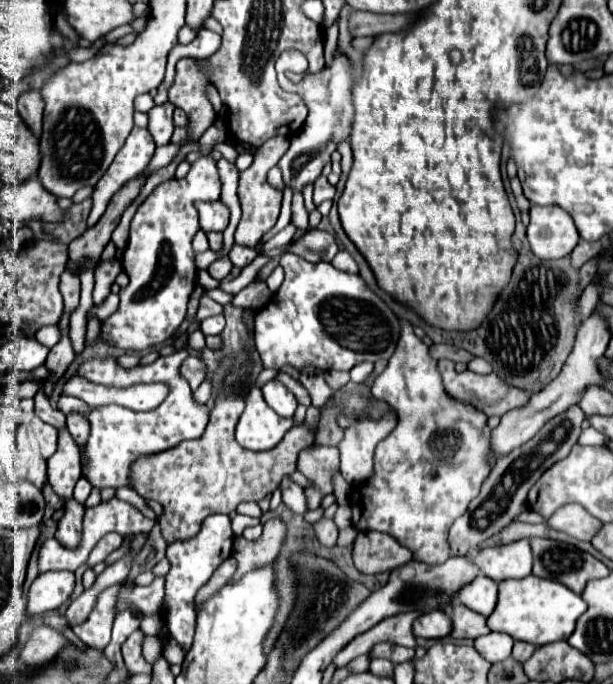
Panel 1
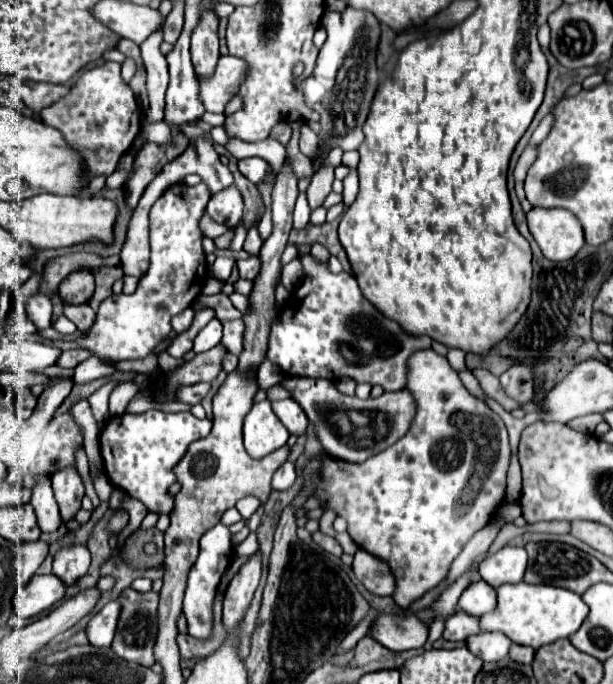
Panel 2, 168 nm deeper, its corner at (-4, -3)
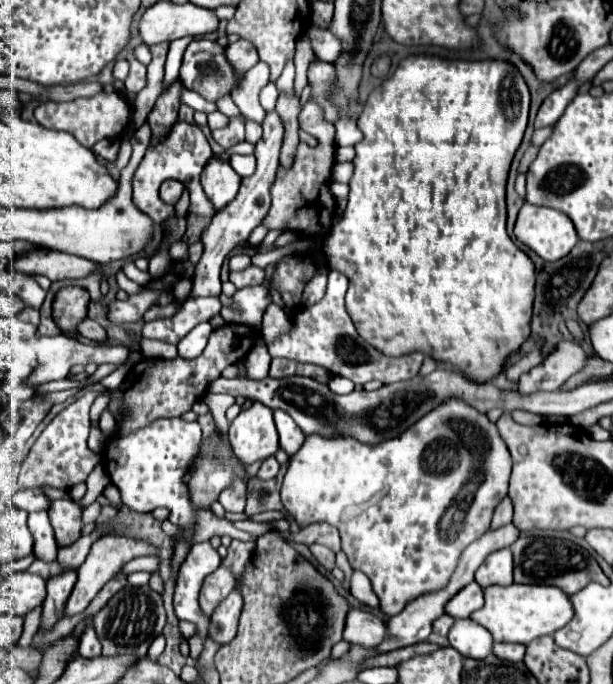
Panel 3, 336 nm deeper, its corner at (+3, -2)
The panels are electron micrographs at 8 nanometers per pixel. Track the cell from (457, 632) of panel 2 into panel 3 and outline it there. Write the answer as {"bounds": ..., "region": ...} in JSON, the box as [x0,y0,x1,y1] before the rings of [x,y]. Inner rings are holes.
{"bounds":[434,615,454,635],"region":[[[442,615],[442,617],[438,617],[436,621],[434,621],[434,633],[438,633],[438,635],[448,635],[448,631],[452,629],[452,625],[454,625],[454,617],[450,617],[450,615]]]}

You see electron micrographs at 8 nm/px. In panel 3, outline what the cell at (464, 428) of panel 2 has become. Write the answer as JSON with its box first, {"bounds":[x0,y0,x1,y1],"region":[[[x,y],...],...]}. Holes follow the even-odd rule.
{"bounds":[282,397,512,617],"region":[[[458,397],[444,399],[442,405],[386,443],[364,445],[356,439],[322,439],[320,435],[312,435],[290,461],[282,483],[286,511],[302,527],[316,521],[328,521],[338,527],[342,551],[348,555],[350,565],[368,575],[380,599],[380,609],[390,617],[402,611],[410,599],[444,587],[462,549],[486,533],[494,507],[508,495],[512,471],[510,451],[496,423]]]}

